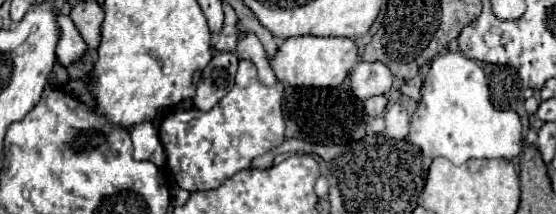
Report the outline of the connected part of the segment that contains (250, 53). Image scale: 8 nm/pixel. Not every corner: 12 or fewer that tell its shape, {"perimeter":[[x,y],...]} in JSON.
{"perimeter":[[246,34],[236,56],[250,60],[260,72],[264,84],[274,84],[268,56],[254,34]]}

